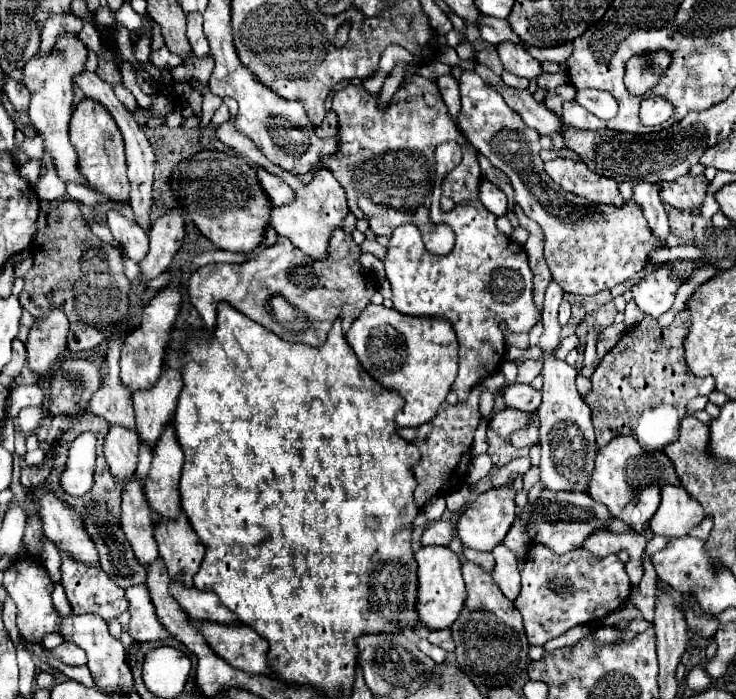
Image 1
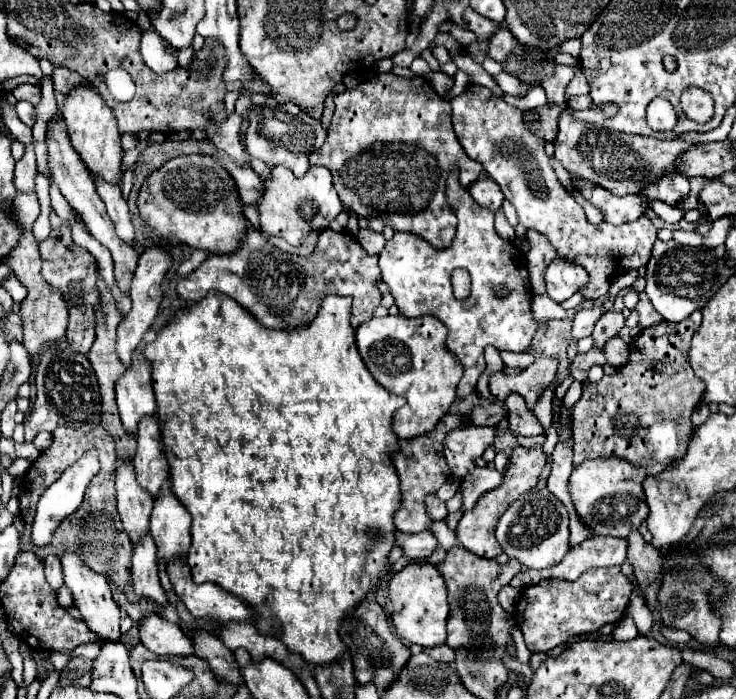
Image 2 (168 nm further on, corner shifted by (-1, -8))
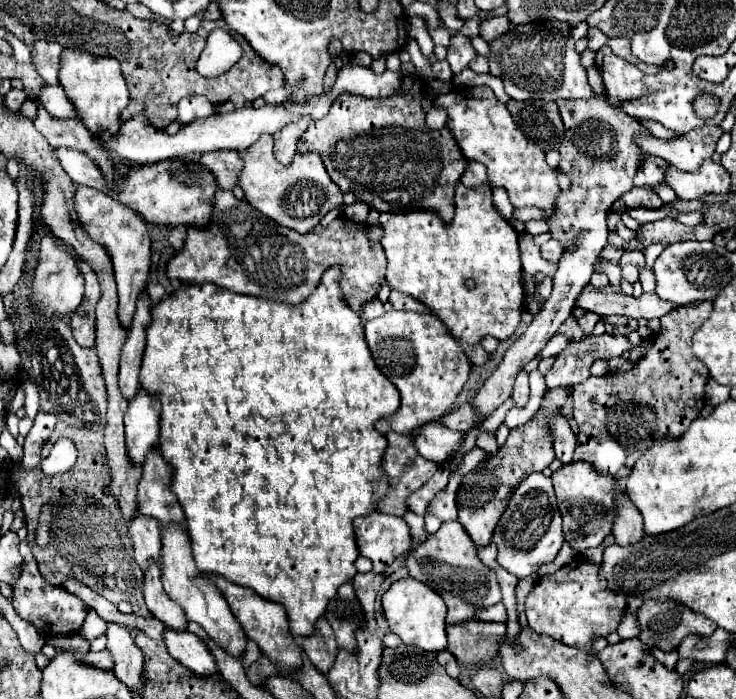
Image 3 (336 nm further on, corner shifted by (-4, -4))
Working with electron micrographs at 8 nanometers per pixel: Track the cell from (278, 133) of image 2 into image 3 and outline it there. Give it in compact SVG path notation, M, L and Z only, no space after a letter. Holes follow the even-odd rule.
M302 118L300 122L294 122L274 134L274 156L282 164L290 164L292 156L296 154L296 144L300 142L302 134L306 132L310 124L310 118Z

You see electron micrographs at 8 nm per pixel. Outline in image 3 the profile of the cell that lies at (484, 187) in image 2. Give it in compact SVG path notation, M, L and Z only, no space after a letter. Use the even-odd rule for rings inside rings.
M466 162L466 170L464 170L460 182L468 188L476 188L476 186L488 182L488 174L480 162Z

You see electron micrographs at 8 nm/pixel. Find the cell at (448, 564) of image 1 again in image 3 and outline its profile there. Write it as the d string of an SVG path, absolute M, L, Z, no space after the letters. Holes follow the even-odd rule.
M404 578L404 580L394 582L382 594L382 612L384 612L384 618L390 626L390 630L404 644L418 646L428 652L446 650L446 604L426 584L412 580L412 578Z

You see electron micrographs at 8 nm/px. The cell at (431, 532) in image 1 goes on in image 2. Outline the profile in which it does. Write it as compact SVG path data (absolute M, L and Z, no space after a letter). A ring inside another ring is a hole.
M431 530L425 532L417 532L417 534L405 534L405 532L397 532L397 544L403 548L405 556L413 558L413 560L421 560L421 558L429 558L439 542L433 536Z

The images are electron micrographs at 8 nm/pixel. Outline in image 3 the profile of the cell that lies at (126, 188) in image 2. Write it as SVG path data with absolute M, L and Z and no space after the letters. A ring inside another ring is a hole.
M216 150L216 152L206 152L206 154L188 154L182 160L206 166L214 174L218 188L232 190L232 186L238 184L236 176L240 174L242 160L232 150Z

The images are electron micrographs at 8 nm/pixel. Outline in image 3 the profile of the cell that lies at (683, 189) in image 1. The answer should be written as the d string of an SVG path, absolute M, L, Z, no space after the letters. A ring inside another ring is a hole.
M646 155L640 164L640 170L636 172L634 186L654 186L658 182L664 182L664 172L666 172L666 162L662 158Z

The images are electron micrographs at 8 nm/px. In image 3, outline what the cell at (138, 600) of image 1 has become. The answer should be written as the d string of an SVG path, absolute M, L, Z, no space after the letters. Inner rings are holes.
M166 628L164 642L168 646L168 652L194 674L218 674L216 658L212 656L204 640L200 640L196 634Z

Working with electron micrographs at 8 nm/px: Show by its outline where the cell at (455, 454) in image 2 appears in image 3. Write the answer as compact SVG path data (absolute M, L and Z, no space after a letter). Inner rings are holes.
M436 422L422 426L414 434L414 438L416 438L416 452L422 458L428 458L436 464L448 462L450 456L460 448L460 442L464 442L462 432L446 430L444 426L438 426Z

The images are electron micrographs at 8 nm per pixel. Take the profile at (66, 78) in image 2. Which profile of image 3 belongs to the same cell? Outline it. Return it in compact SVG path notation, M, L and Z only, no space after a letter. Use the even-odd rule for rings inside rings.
M44 38L32 46L32 64L34 70L48 82L58 84L58 66L60 66L62 46L58 42L46 42Z

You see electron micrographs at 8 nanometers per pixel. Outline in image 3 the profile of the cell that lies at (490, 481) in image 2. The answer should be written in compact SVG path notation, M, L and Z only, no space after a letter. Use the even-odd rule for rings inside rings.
M450 476L448 486L436 494L436 498L428 504L428 514L440 518L442 522L456 520L458 518L458 508L456 508L456 492L460 488L462 476Z

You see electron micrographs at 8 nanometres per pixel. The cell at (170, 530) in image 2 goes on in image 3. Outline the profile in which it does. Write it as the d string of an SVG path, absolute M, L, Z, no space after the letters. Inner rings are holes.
M168 526L162 530L162 584L164 584L166 594L184 610L184 616L190 622L200 624L218 648L226 650L236 660L242 658L248 638L240 622L230 612L230 606L224 600L222 592L216 588L212 580L206 578L204 572L196 568L192 546L190 546L190 536L184 526Z

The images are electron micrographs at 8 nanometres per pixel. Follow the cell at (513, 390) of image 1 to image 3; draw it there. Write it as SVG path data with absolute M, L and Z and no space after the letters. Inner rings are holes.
M464 404L460 408L456 408L450 414L444 414L438 424L450 428L450 430L458 430L458 432L468 432L476 422L476 410L470 404Z

